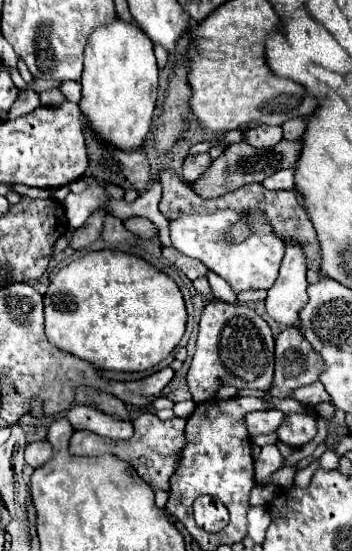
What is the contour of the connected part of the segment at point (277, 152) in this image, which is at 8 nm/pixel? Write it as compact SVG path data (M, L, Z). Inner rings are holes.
M302 137L296 139L296 141L286 141L282 139L278 145L274 147L268 147L268 149L254 149L250 147L248 143L234 143L230 145L214 163L212 167L208 169L208 173L198 179L192 189L204 197L204 199L216 199L228 191L234 191L242 185L248 185L248 183L262 183L264 179L268 179L268 175L280 171L280 169L288 169L288 167L296 167L298 159L300 159L300 153L302 153Z

